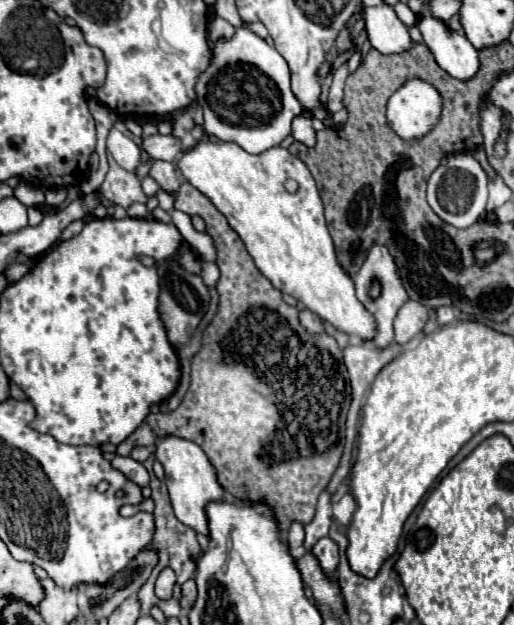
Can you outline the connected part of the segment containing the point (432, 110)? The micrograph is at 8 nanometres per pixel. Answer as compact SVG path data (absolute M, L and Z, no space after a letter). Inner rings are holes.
M406 81L388 101L388 121L402 139L424 137L440 119L442 97L426 81Z

